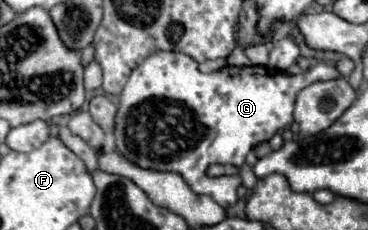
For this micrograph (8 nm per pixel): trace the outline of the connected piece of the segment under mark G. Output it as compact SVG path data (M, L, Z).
M156 51L132 71L122 89L114 129L116 147L144 169L180 173L194 193L210 195L220 207L228 209L238 201L236 189L242 185L240 175L210 179L204 173L206 167L210 163L242 167L246 155L256 145L270 141L294 121L292 111L300 89L338 77L338 69L326 63L318 63L300 75L256 65L226 65L220 71L202 73L196 61L184 53Z

